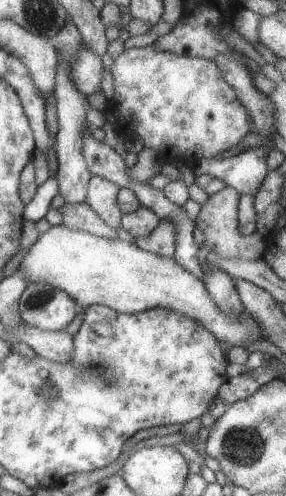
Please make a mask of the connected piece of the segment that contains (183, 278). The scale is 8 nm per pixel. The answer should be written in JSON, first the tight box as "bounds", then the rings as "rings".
{"bounds":[18,224,265,347],"rings":[[[64,224],[54,225],[45,233],[39,234],[37,241],[24,255],[18,271],[24,273],[28,283],[46,283],[50,287],[65,291],[72,296],[80,309],[98,304],[108,306],[118,313],[138,313],[154,307],[164,307],[164,309],[178,311],[180,315],[188,319],[194,319],[198,325],[208,329],[219,342],[226,343],[230,347],[244,347],[248,343],[265,338],[262,326],[250,314],[230,317],[224,311],[220,311],[218,305],[212,301],[206,284],[184,269],[175,258],[144,251],[136,244],[132,245],[120,238],[106,239],[82,230],[70,229]]]}

